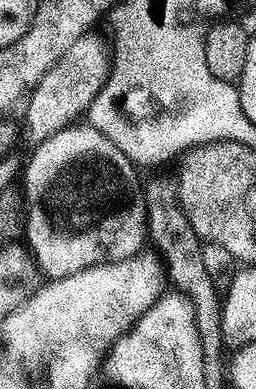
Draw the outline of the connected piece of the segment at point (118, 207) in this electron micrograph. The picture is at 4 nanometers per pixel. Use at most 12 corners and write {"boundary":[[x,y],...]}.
{"boundary":[[72,125],[21,171],[25,240],[59,279],[144,246],[140,172]]}

